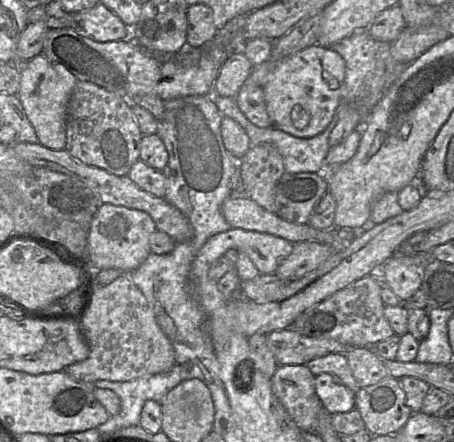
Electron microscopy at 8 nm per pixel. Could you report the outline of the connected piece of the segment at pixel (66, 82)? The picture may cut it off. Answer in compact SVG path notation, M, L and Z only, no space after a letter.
M38 55L20 67L20 86L17 93L41 145L52 150L66 147L67 106L78 80L62 64L53 63Z

